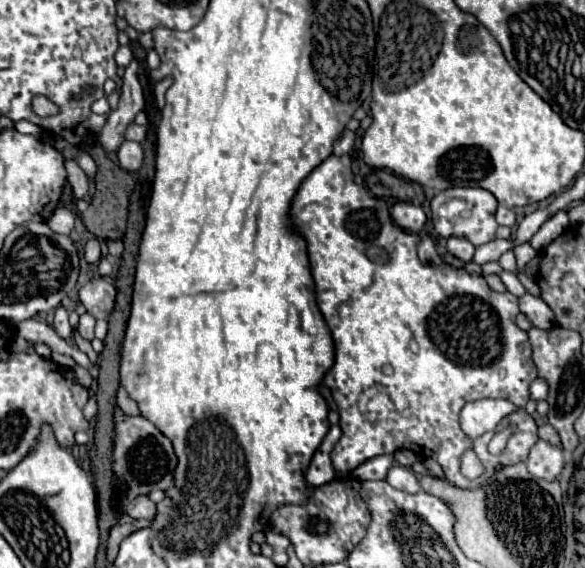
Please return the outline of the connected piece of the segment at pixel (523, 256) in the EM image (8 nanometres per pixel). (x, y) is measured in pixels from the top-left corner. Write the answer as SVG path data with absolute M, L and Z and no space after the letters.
M529 242L515 247L515 249L513 249L513 253L517 260L517 273L525 273L527 261L529 261L529 259L533 259L533 257L537 255L537 253L533 251L533 247L531 247Z

